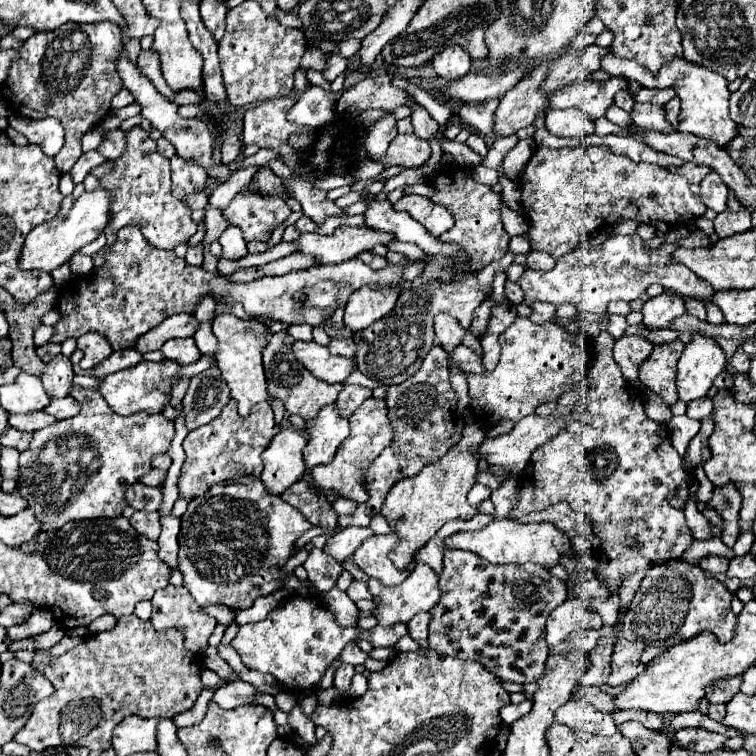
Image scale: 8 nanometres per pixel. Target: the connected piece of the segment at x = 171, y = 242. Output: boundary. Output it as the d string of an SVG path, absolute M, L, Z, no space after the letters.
M134 127L132 131L128 131L126 151L122 157L116 159L114 171L102 177L102 183L108 185L108 189L114 195L114 201L112 201L112 217L104 229L108 241L98 253L92 255L96 269L104 263L106 251L112 247L112 241L116 241L116 233L124 225L138 223L148 243L158 249L174 249L178 243L188 241L196 233L196 223L190 219L192 209L188 209L184 201L172 197L168 157L156 151L156 141L150 139L148 131L144 131L142 127Z

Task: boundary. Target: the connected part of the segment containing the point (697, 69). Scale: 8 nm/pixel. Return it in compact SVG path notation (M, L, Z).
M608 53L602 61L602 71L610 73L610 75L624 75L632 81L638 81L642 87L648 87L648 89L672 87L676 91L676 95L682 99L682 111L680 111L682 123L680 123L678 131L688 131L698 137L714 139L720 147L724 147L730 139L734 139L738 135L736 123L730 119L730 111L728 111L728 99L730 99L728 81L724 77L720 77L720 73L712 73L712 69L704 69L702 65L692 65L692 61L686 61L684 57L672 57L672 61L668 61L668 65L662 65L660 71L656 75L652 75L646 69L640 69L640 65L636 65L636 61L620 59L620 57Z

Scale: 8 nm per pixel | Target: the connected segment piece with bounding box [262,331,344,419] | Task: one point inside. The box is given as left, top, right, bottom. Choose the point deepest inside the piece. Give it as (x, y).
(301, 393)

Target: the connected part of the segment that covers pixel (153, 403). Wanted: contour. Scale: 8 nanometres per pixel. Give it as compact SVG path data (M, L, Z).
M204 355L198 361L194 361L192 365L180 365L180 363L174 363L170 359L164 359L164 361L140 361L138 365L130 367L130 369L122 369L122 371L116 371L110 377L106 377L102 381L102 385L98 387L98 391L108 401L112 411L116 411L118 415L132 415L132 413L138 413L138 411L162 413L164 405L170 401L172 389L182 379L192 379L198 373L206 371L208 367L210 367L210 359L204 357Z

